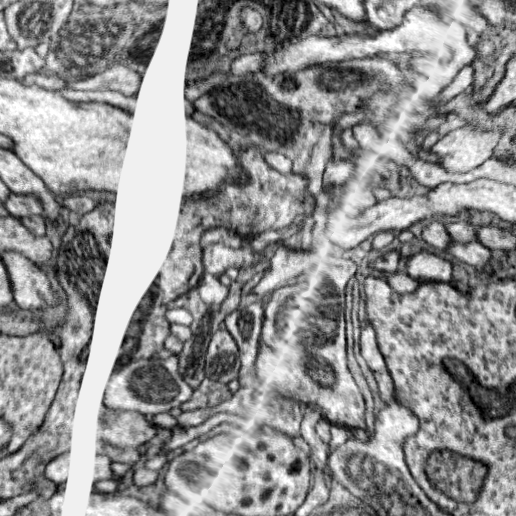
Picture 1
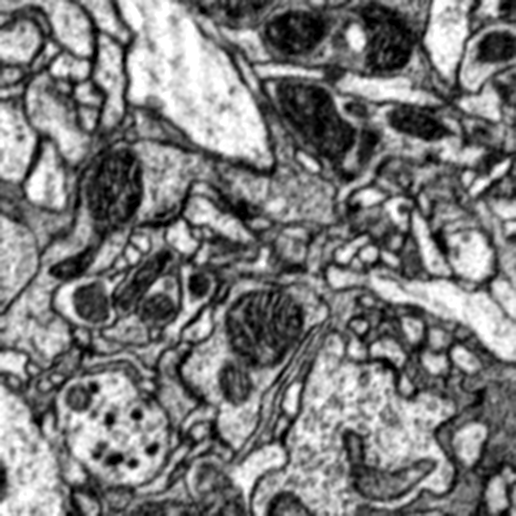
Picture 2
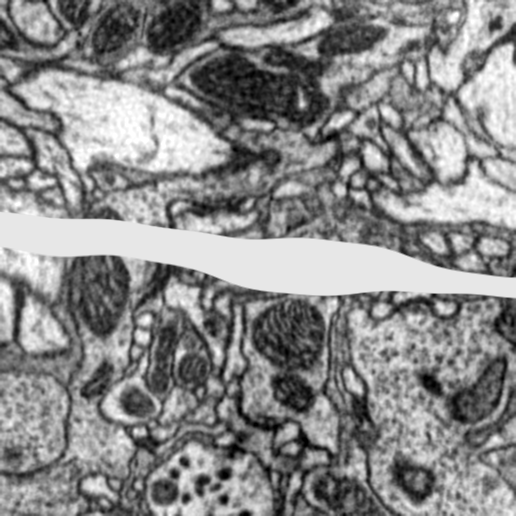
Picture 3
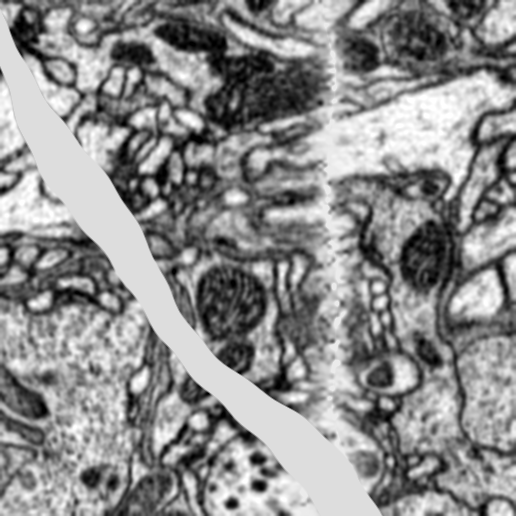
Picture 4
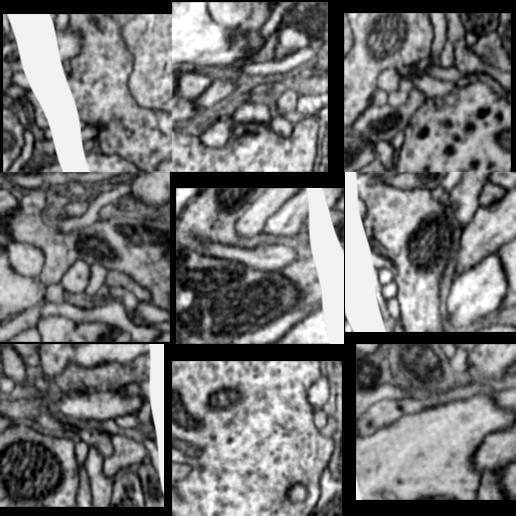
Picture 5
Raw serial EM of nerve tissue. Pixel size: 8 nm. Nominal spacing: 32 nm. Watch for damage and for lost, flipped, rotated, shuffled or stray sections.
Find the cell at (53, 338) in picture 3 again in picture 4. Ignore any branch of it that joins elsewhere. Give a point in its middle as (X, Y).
(481, 297)

